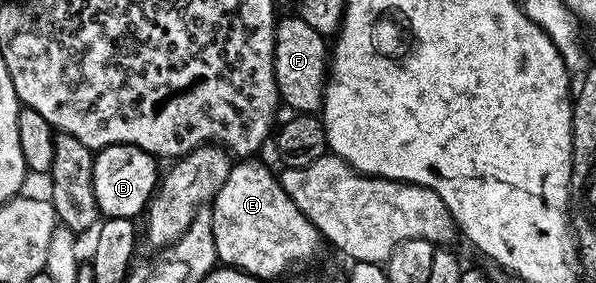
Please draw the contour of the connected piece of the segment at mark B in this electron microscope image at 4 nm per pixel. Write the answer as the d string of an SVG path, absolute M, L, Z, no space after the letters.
M103 146L92 160L92 184L96 209L105 219L124 217L135 219L145 213L148 199L158 186L157 159L137 146Z

